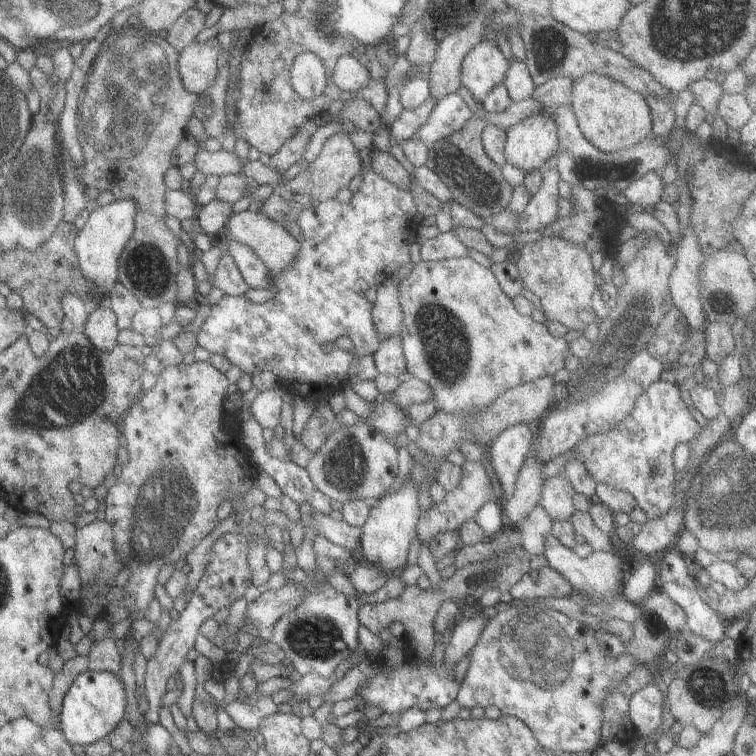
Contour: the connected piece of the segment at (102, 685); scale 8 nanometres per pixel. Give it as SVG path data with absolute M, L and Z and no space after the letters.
M85 670L79 676L76 676L63 695L61 701L61 710L59 711L58 729L69 742L71 746L80 745L81 748L85 745L91 744L113 730L124 719L125 716L125 688L121 686L118 674L111 674L111 672L95 672Z

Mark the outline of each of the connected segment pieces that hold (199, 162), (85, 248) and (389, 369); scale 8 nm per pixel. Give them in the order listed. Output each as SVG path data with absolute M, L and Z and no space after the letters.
M205 149L197 151L197 154L192 158L193 166L197 172L201 172L203 176L216 175L231 175L239 173L243 160L239 156L235 156L233 151L219 149L211 152Z
M129 198L115 199L109 204L98 206L88 212L89 216L87 216L83 228L78 230L73 244L73 251L76 256L76 266L85 282L89 284L89 292L87 292L89 300L84 301L87 314L99 305L104 304L103 300L105 300L105 297L113 288L113 284L117 281L115 280L117 262L125 242L133 232L135 226L133 218L136 211L133 200L129 200Z
M393 335L380 340L377 350L372 354L372 359L378 373L397 377L404 372L406 369L400 336Z

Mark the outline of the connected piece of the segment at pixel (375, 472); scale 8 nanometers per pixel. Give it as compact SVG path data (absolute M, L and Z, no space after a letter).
M359 419L351 426L338 426L335 430L331 430L321 448L312 453L309 462L305 464L305 470L313 486L330 500L345 504L353 499L377 499L388 491L397 474L397 448L387 438L381 436L381 433L375 432L364 420Z

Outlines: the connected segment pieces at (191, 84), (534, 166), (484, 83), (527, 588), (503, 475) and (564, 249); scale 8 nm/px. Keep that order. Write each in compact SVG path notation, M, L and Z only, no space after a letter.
M213 36L208 40L205 40L205 42L197 43L193 41L187 48L183 48L183 50L179 52L175 68L177 68L183 90L196 95L208 90L213 84L220 66L220 62L217 59L217 57L220 56L220 51L220 44L218 43L216 36Z
M546 107L542 109L543 112L529 114L505 131L506 137L503 145L505 163L519 168L524 173L531 172L531 170L543 170L545 162L557 150L558 132L555 122L549 116L549 109Z
M483 38L461 61L460 85L471 94L475 103L480 103L494 86L502 82L509 63L495 41Z
M547 565L539 570L527 571L521 576L519 582L509 588L508 592L511 598L519 600L543 599L545 596L551 596L551 598L568 597L570 599L576 597L569 582L565 582L558 572Z
M519 423L499 432L486 449L485 462L497 477L504 498L513 494L515 477L533 444L534 425Z
M541 237L521 244L515 266L524 289L537 297L547 321L557 321L568 330L583 330L594 323L596 315L591 309L590 298L596 287L595 272L589 253L582 245L557 237Z

